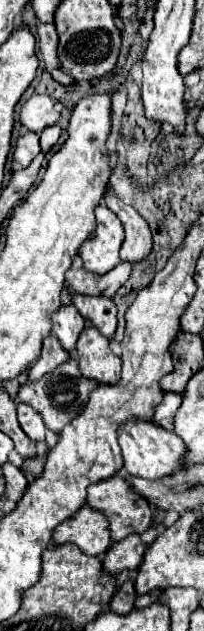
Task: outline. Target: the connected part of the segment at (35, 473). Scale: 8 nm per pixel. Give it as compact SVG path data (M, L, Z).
M38 455L34 459L24 459L24 465L22 465L22 471L24 473L30 473L34 479L40 477L42 469L44 469L44 461L46 461L46 455Z

